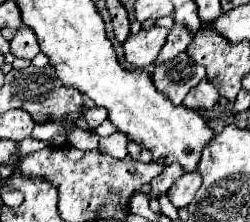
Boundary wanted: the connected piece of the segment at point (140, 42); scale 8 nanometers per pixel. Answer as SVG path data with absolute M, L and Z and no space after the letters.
M154 25L150 29L140 29L140 33L130 35L122 45L126 61L138 69L150 67L156 61L162 45L166 41L166 35L168 35L168 29L158 27L158 25Z

